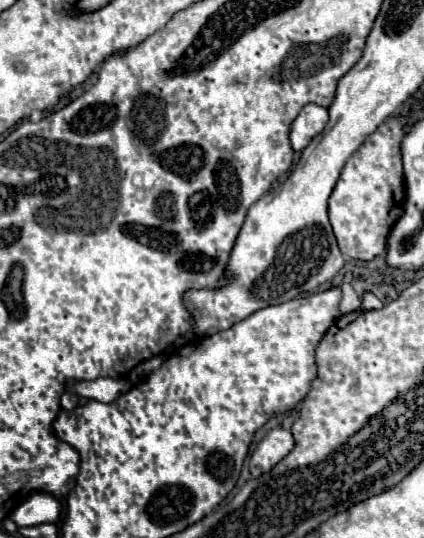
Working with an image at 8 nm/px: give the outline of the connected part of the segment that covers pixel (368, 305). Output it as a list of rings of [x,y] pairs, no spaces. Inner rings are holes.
[[[366,290],[366,292],[360,296],[360,306],[362,306],[362,310],[372,310],[372,308],[378,310],[378,308],[382,308],[384,304],[382,304],[382,302],[372,294],[372,292]]]

